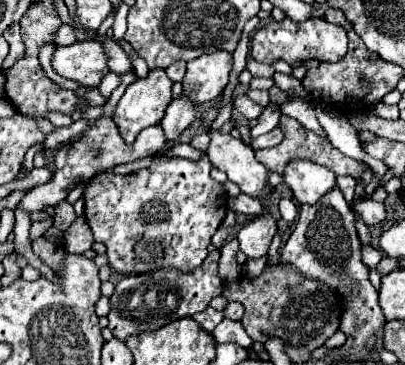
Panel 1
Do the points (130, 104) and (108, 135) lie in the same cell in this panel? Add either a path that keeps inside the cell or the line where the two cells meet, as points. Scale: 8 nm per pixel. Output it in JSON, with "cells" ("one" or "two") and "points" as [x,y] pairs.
{"cells":"two","points":[[115,123],[121,137],[127,143],[132,143],[137,138],[137,135],[146,128],[158,125]]}

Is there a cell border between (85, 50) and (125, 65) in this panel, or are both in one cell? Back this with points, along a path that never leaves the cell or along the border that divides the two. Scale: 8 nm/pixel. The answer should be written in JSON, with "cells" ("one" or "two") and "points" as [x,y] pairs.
{"cells":"two","points":[[102,45],[104,47],[104,51],[106,52],[106,56],[108,57],[108,68],[110,69],[110,71]]}

